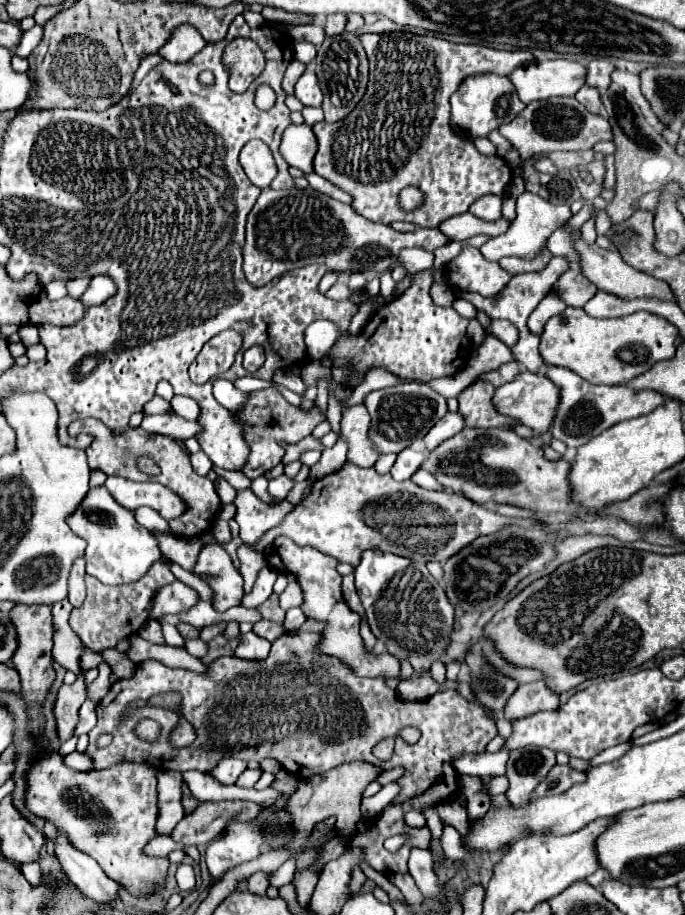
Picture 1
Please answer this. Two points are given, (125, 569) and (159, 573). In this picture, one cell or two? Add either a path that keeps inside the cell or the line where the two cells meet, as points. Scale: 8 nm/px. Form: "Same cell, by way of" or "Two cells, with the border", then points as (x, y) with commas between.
Two cells, with the border (85, 573), (98, 578), (100, 582), (107, 585), (127, 584), (142, 578), (153, 566), (153, 563), (163, 557)

